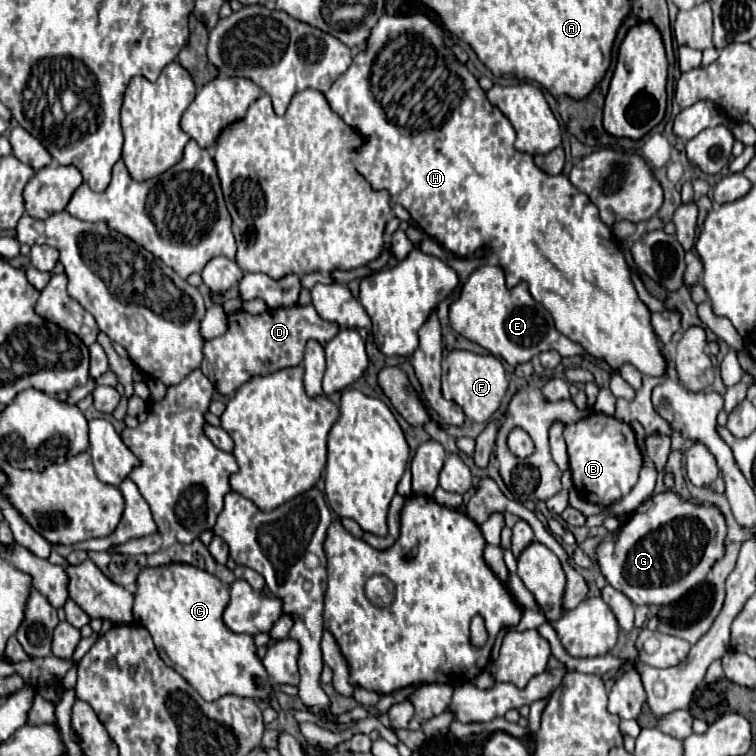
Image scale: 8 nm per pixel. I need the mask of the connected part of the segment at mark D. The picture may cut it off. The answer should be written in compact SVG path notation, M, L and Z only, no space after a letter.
M313 305L267 309L261 315L251 315L239 309L229 315L227 331L205 343L201 371L215 385L217 393L233 397L251 377L263 377L287 367L297 367L303 361L307 341L319 341L325 345L337 331L339 325L321 319Z

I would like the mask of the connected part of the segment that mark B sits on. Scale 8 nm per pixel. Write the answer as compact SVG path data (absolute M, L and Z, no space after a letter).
M593 413L591 417L581 419L573 425L565 425L563 435L571 459L569 471L573 477L573 485L585 501L605 507L619 501L635 487L643 457L637 447L635 433L627 423L603 413Z

